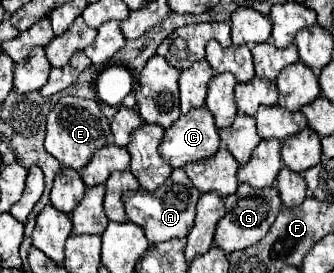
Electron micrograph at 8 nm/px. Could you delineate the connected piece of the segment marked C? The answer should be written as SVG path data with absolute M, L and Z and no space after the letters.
M192 108L164 132L160 154L172 168L180 168L216 154L218 144L218 130L208 108Z

